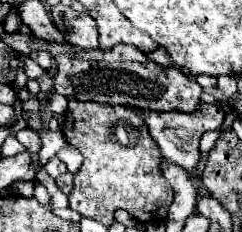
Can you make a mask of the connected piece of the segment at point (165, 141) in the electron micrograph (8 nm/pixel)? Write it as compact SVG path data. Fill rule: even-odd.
M140 110L142 112L142 118L146 120L148 124L148 130L150 130L150 136L154 138L154 142L158 144L162 156L166 156L166 160L178 164L180 168L186 170L188 178L192 180L196 192L204 186L200 176L196 174L196 164L198 164L198 158L200 158L200 152L198 152L198 142L200 142L200 136L208 130L216 130L220 128L222 120L224 120L224 114L222 110L216 110L216 114L208 114L208 110L204 110L204 116L196 116L196 114L182 114L182 112L150 112L150 110Z

